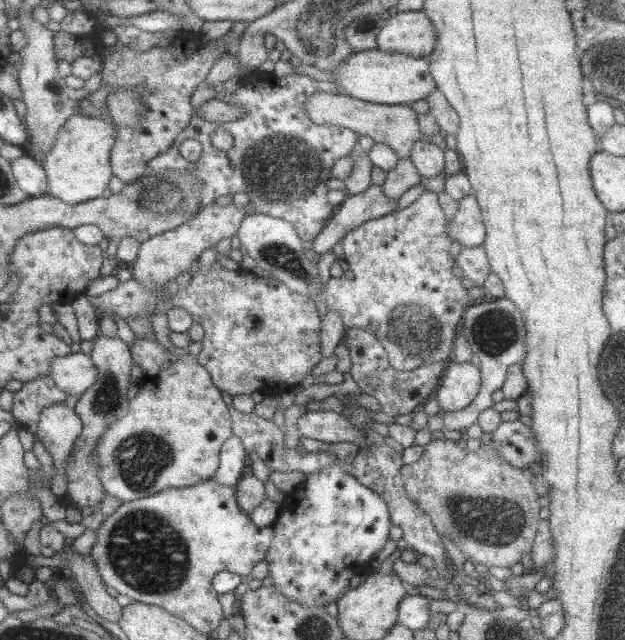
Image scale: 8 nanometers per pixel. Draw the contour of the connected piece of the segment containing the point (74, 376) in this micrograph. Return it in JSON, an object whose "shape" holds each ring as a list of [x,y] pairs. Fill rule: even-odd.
{"shape":[[[77,352],[55,358],[50,375],[69,395],[80,397],[98,382],[99,370],[91,354]]]}

